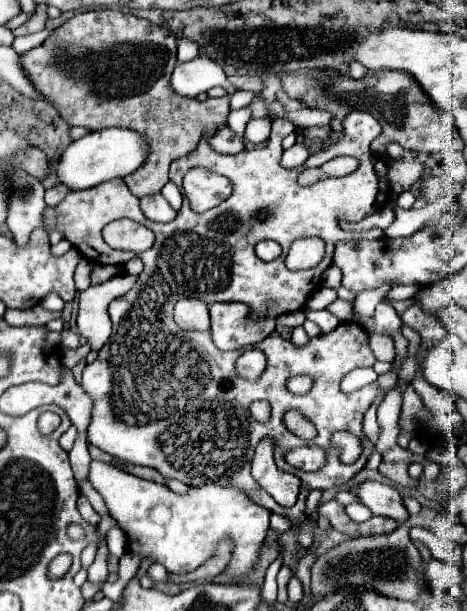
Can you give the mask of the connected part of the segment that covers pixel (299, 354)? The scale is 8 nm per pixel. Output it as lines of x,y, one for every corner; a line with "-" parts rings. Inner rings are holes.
351,112
347,116
347,126
343,130
343,134
337,140
331,140
327,144
323,144
323,148
319,152
315,152
313,156
309,156
303,166
299,168
283,168
281,166
281,140
283,136
287,136
289,132
295,132
295,126
287,120
273,120
273,130
269,136
269,144
263,148
253,148
253,150
243,150
239,154
219,154
213,150
213,146
209,144
211,134
203,134
197,150
193,156
187,156
183,160
175,160
169,168
169,180
177,186
181,186
181,178
185,176
187,170
191,170
193,166
205,166
209,170
219,170
221,168
221,158
223,158
223,176
227,176
233,182
233,194
221,202
219,206
207,210
207,212
193,212
189,208
187,198
183,200
183,208
177,214
177,218
169,224
155,224
149,222
139,206
140,200
133,198
133,194
129,192
127,184
121,178
103,182
101,186
93,186
87,190
79,190
79,192
69,192
65,196
65,200
59,206
49,206
43,212
43,220
45,226
49,230
59,230
83,256
87,256
91,262
95,264
123,264
135,256
139,256
145,264
145,270
139,276
139,282
133,290
129,290
129,294
113,300
113,304
109,304
109,316
113,322
113,332
111,338
107,340
107,344
99,350
97,360
93,360
91,364
85,366
83,370
83,378
81,378
81,386
83,390
91,396
93,400
93,412
91,412
91,420
87,426
87,438
93,446
101,448
103,452
109,452
111,456
131,462
131,464
139,464
139,466
151,466
157,472
161,472
167,478
177,478
187,486
201,486
207,482
219,482
219,484
235,484
241,486
257,504
265,506
271,512
283,514
281,506
275,504
275,500
257,486
257,482
251,476
251,458
253,458
253,450
259,444
260,440
265,437
271,437
275,443
274,458
279,469
284,472
295,474
301,478
301,488
309,490
327,490
335,484
345,484
347,480
351,480
369,460
369,456
373,454
373,444
371,440
365,438
363,434
363,416
367,412
367,408
375,402
377,394
379,394
379,384
373,382
357,392
351,394
343,394
339,384
343,380
343,376
359,366
373,366
375,364
375,356
369,350
369,338
365,328
361,328
357,322
345,322
339,324
333,332
329,334
319,334
313,340
309,340
309,344
305,348
293,348
293,344
285,338
281,338
279,334
271,334
269,338
261,340
259,344
255,344
253,348
261,350
267,356
267,368
263,370
263,374
259,376
259,380
243,380
241,376
237,376
235,370
235,362
241,356
241,350
233,350
233,352
223,352
219,350
209,332
185,332
179,330
179,326
173,320
173,292
171,292
171,284
175,280
175,276
185,276
185,294
181,294
181,298
189,298
189,296
199,296
201,300
211,302
245,302
251,306
253,314
277,318
281,314
287,312
295,312
301,310
306,305
309,296
319,288
321,284
321,274
323,270
331,264
333,258
333,248
337,240
351,240
351,238
367,238
367,240
377,240
383,236
381,228
371,228
367,232
349,232
349,230
341,230
337,226
337,218
345,216
347,220
361,220
369,214
373,214
377,210
377,174
379,174
379,198
383,198
387,194
385,188
385,176
383,176
383,166
381,172
377,172
377,158
371,156
369,152
369,144
375,136
379,136
381,126
379,122
369,114
369,112
-
339,154
349,154
355,156
361,164
355,172
343,176
343,178
323,178
311,186
301,186
297,184
297,176
303,168
315,168
325,164
325,160
331,160
-
115,216
127,216
147,228
151,228
155,232
155,244
153,248
141,252
141,254
133,254
133,252
121,252
121,250
113,250
105,244
105,240
101,238
101,230
115,220
-
301,236
319,236
325,240
325,258
319,266
309,268
309,270
287,270
283,260
287,256
287,250
291,246
291,242
295,238
-
271,238
275,242
281,242
281,258
273,260
273,262
263,262
261,258
257,258
255,254
255,244
259,240
-
189,270
201,270
201,274
187,274
-
295,374
311,374
315,378
315,384
311,388
311,392
303,394
303,396
295,396
291,392
287,392
285,388
285,380
289,376
-
229,378
231,380
231,388
221,388
221,380
-
253,400
267,400
273,408
271,412
271,420
267,424
259,424
251,418
249,414
249,404
-
295,408
301,410
303,416
307,416
315,428
317,428
317,436
313,440
301,440
299,436
291,433
281,422
285,410
-
337,428
349,430
355,436
361,438
363,442
363,452
359,456
359,460
355,464
341,464
339,459
340,450
331,449
331,437
-
315,444
324,448
327,455
325,470
319,470
317,474
305,474
301,470
293,468
287,464
283,458
283,454
293,448
299,446
307,446

